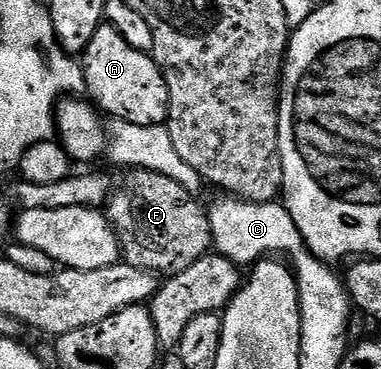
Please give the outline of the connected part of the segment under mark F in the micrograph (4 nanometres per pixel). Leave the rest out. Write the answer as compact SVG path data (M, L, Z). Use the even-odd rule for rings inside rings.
M131 169L122 182L122 187L111 193L108 203L108 217L118 236L121 253L127 263L148 270L155 276L169 276L184 272L196 260L200 260L212 250L210 215L205 205L198 203L195 195L189 194L176 180L151 170Z

